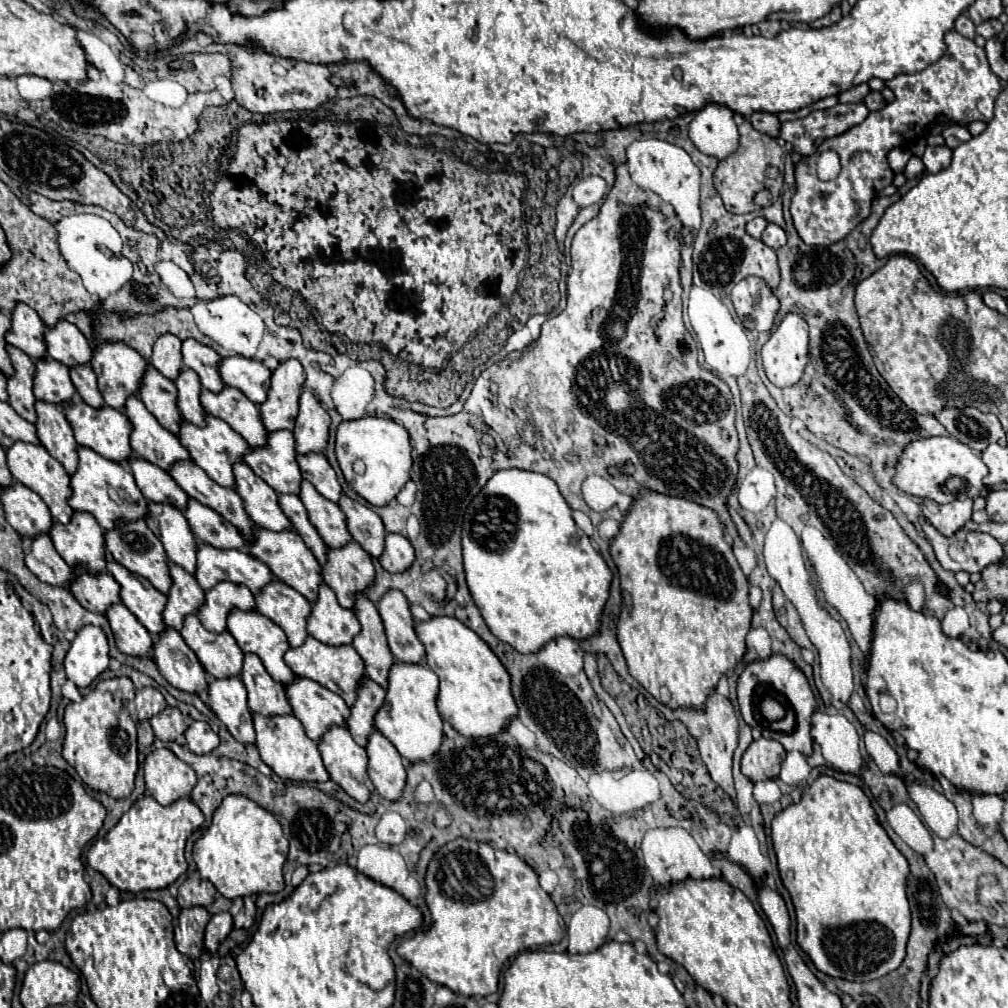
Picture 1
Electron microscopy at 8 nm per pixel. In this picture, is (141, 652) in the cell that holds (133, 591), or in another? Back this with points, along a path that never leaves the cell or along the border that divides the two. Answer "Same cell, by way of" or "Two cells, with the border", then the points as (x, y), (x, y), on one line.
Two cells, with the border (122, 603), (135, 614), (137, 620), (143, 626), (146, 626), (150, 635), (154, 637)

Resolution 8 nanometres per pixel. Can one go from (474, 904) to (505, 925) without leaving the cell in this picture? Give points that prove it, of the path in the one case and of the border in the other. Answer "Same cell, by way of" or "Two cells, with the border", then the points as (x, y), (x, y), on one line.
Same cell, by way of (491, 914)

